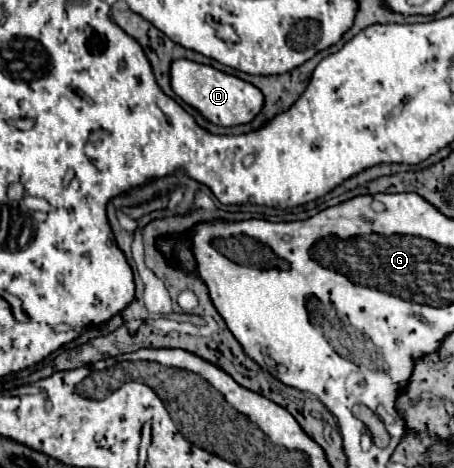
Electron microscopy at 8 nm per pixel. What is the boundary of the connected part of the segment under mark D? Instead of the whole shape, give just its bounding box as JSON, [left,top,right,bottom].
[169,60,263,126]

